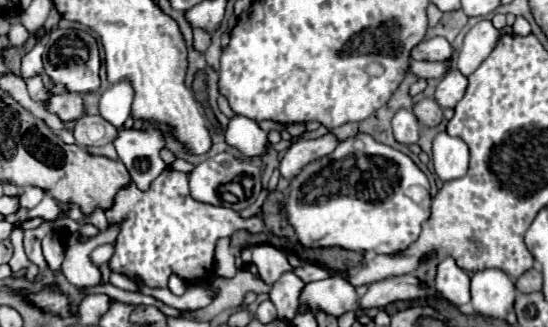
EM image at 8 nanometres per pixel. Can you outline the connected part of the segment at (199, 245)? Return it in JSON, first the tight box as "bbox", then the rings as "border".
{"bbox":[106,169,264,287],"border":[[[164,169],[148,191],[138,191],[134,183],[130,183],[130,187],[118,195],[118,203],[106,211],[106,217],[110,225],[122,225],[110,269],[140,277],[148,287],[166,287],[172,273],[192,283],[208,281],[214,271],[214,245],[218,239],[230,237],[238,229],[254,233],[264,229],[260,217],[242,219],[236,211],[206,207],[206,203],[194,201],[188,189],[188,175],[172,169]]]}

